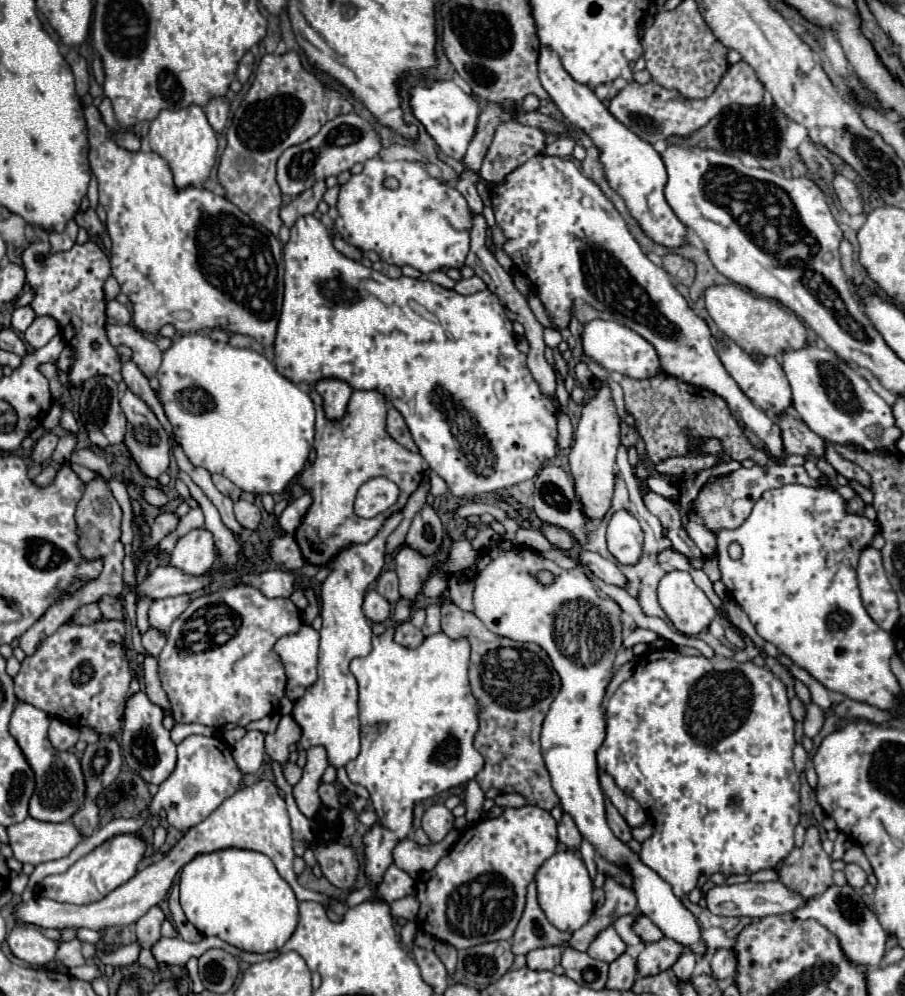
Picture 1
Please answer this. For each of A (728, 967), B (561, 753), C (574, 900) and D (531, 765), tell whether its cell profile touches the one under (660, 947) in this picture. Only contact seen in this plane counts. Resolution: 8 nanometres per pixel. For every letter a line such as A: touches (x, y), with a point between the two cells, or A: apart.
A: apart
B: touches (676, 940)
C: apart
D: apart

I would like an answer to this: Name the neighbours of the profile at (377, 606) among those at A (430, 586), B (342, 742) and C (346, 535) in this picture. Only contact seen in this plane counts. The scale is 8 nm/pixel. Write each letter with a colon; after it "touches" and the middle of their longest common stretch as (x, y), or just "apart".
A: apart
B: touches (362, 608)
C: apart

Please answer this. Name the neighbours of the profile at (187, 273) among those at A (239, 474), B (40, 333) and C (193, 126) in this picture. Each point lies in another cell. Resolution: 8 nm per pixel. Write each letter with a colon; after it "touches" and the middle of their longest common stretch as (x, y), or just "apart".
A: touches (193, 332)
B: apart
C: touches (171, 171)

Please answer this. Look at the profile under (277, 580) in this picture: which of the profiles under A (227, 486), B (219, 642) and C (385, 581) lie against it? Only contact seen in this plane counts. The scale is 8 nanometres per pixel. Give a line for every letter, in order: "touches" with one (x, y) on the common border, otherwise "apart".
A: apart
B: touches (262, 592)
C: apart

